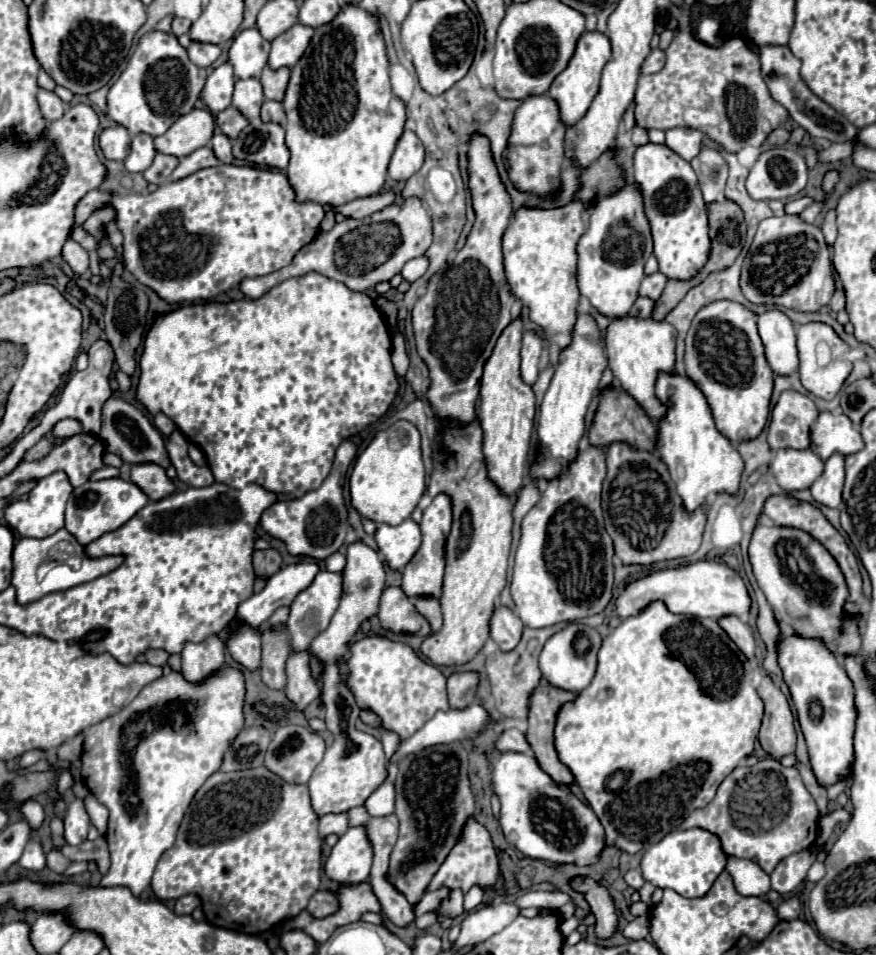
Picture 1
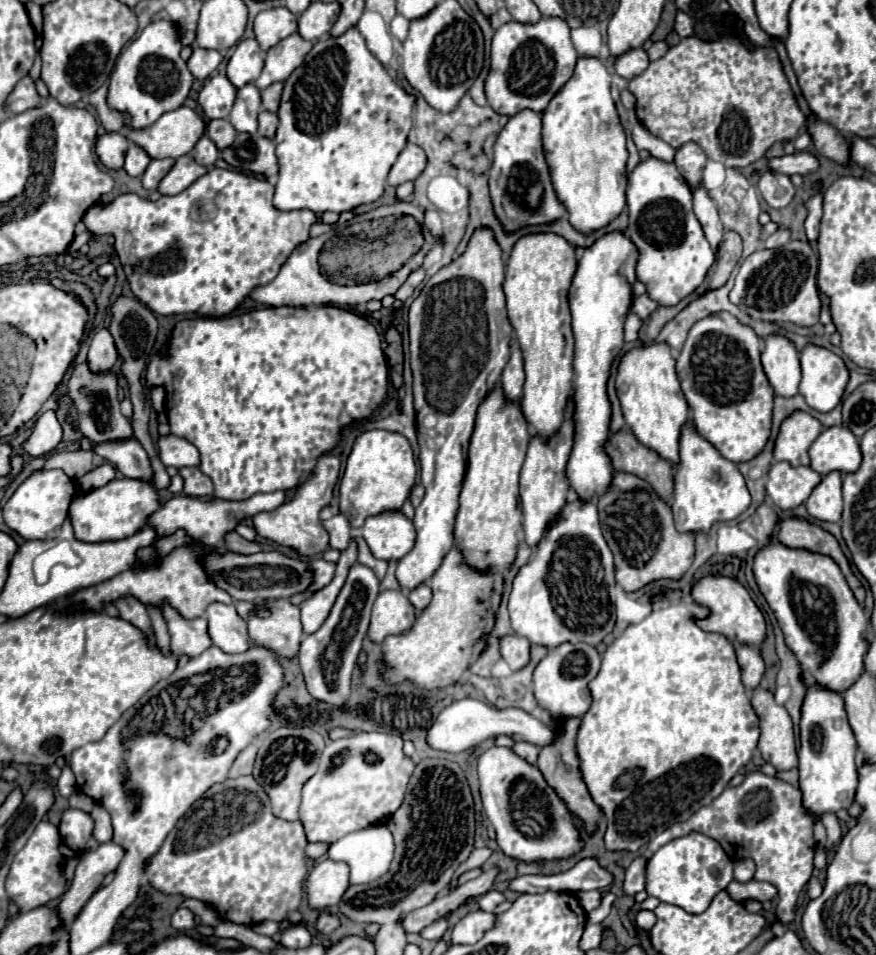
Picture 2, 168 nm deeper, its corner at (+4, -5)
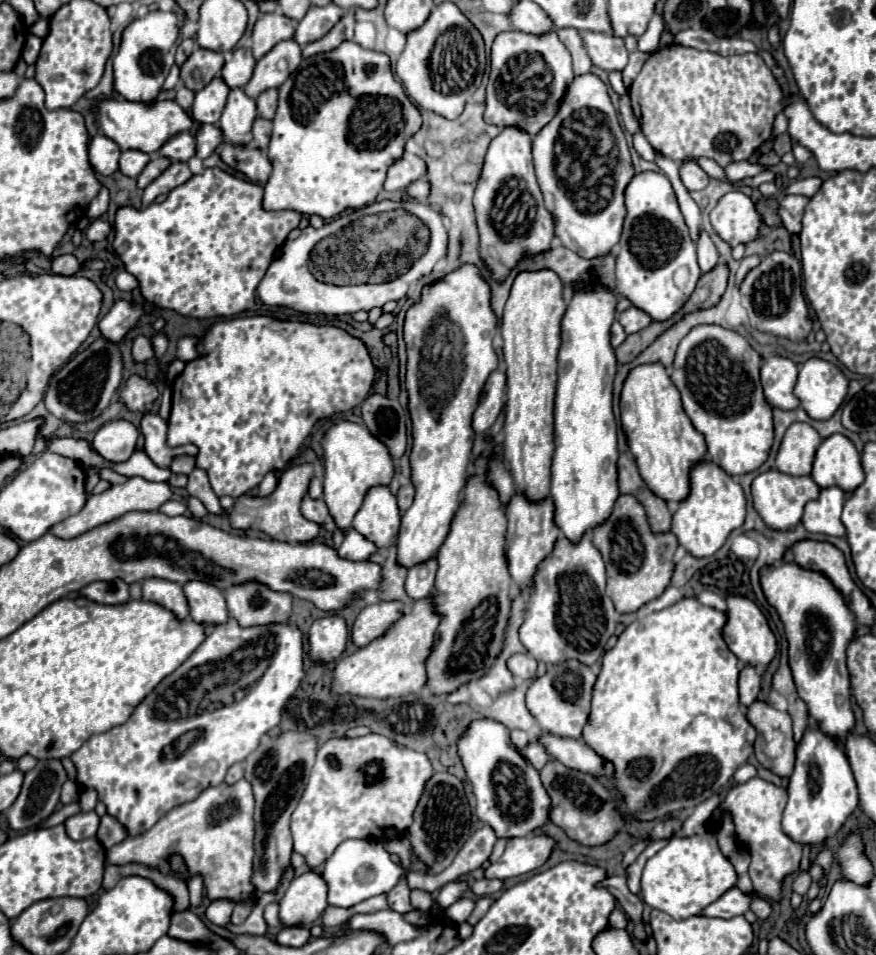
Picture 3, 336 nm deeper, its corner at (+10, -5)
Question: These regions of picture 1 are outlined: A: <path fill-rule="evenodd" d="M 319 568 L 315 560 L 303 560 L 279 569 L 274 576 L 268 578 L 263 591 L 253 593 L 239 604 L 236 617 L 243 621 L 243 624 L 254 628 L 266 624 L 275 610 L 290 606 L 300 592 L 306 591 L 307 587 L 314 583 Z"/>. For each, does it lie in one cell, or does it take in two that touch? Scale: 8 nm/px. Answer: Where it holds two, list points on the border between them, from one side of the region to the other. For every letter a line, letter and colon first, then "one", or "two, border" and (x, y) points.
A: one

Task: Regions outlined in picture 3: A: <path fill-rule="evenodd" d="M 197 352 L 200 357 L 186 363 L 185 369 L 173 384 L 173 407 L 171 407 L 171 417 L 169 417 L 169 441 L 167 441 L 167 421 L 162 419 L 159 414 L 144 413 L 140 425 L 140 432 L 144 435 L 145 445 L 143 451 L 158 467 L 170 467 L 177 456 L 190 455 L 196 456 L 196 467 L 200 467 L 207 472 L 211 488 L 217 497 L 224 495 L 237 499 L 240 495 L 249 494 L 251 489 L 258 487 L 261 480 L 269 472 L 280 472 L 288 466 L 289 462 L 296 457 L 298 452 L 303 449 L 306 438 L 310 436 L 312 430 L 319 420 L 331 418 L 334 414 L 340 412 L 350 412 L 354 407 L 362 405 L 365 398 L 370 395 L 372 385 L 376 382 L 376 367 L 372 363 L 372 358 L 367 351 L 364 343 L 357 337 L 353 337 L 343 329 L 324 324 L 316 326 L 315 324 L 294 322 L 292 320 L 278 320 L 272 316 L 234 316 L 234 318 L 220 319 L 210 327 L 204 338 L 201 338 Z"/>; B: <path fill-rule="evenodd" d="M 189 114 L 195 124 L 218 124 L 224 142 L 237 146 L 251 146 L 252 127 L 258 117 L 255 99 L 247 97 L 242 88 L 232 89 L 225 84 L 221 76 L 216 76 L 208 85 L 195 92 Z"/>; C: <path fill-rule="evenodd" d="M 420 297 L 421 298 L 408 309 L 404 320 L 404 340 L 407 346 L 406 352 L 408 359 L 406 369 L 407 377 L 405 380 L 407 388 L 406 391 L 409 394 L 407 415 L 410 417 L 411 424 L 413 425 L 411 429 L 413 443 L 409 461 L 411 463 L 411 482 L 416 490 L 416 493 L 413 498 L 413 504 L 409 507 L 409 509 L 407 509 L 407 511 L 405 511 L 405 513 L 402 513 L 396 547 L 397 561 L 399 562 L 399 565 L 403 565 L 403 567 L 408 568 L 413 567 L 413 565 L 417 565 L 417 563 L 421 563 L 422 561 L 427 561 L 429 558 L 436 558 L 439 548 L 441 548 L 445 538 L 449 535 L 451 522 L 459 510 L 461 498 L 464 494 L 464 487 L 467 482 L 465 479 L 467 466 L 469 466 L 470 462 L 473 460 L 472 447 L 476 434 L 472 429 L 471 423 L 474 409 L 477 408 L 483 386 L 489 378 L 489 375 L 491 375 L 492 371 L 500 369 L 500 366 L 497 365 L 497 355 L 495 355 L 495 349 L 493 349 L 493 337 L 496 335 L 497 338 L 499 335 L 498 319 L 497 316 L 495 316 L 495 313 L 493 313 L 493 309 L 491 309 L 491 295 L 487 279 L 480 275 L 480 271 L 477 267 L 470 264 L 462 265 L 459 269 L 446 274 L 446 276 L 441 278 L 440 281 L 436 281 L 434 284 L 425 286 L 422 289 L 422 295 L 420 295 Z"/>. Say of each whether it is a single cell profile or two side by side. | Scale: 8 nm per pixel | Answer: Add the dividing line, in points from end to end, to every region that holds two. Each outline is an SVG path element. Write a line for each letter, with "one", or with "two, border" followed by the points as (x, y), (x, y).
A: two, border (166, 443), (174, 446), (191, 442), (197, 448), (196, 456)
B: two, border (230, 90), (226, 96), (226, 102), (218, 123)
C: one

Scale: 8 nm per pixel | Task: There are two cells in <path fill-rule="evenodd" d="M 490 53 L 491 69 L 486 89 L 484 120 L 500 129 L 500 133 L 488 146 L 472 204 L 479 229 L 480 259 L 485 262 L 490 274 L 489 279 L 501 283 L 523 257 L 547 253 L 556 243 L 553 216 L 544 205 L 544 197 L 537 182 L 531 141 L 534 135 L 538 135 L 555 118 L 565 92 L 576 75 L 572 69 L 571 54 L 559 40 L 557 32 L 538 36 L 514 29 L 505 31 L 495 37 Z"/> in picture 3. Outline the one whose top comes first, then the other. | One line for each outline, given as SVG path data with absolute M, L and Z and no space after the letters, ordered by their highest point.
M512 29L499 33L495 37L490 53L491 69L486 89L484 120L500 130L505 127L517 127L529 134L531 138L538 135L555 118L569 84L576 77L572 69L572 57L567 47L561 43L557 32L538 36Z
M505 127L500 130L499 135L490 141L481 178L474 191L472 204L475 207L476 225L479 229L479 255L489 271L489 279L496 283L505 281L505 278L511 273L511 269L523 257L547 253L556 243L553 216L544 205L544 197L537 182L531 141L531 136L517 127Z

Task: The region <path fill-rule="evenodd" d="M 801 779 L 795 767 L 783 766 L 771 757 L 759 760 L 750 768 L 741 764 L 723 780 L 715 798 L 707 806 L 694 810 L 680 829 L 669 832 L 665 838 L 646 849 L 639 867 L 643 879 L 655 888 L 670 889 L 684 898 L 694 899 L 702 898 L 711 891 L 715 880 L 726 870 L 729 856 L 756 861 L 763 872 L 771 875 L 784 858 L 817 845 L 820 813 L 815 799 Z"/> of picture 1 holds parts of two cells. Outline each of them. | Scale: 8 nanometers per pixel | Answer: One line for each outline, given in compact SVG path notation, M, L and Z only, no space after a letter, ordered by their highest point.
M771 757L759 760L750 768L741 764L735 768L717 789L715 798L704 806L698 808L685 819L680 829L703 828L714 832L719 837L721 845L727 856L744 858L756 861L758 866L771 875L777 864L798 852L817 845L820 813L817 803L811 793L805 788L799 771L795 767L786 767Z
M703 828L676 829L644 852L640 869L643 879L661 890L670 889L684 898L702 898L711 891L715 880L726 870L727 853L714 832Z

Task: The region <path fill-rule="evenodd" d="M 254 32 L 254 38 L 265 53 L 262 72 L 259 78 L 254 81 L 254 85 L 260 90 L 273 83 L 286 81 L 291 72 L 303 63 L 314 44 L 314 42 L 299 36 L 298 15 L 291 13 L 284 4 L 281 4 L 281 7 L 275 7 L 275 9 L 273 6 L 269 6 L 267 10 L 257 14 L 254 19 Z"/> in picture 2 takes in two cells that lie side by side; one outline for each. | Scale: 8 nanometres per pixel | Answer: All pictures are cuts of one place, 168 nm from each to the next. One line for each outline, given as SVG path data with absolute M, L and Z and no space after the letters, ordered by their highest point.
M281 4L281 7L269 6L257 14L254 19L254 38L259 42L261 50L266 53L279 41L298 32L298 15L294 15Z
M299 32L279 41L264 54L264 66L254 85L260 90L276 82L284 82L303 63L314 42L299 36Z

